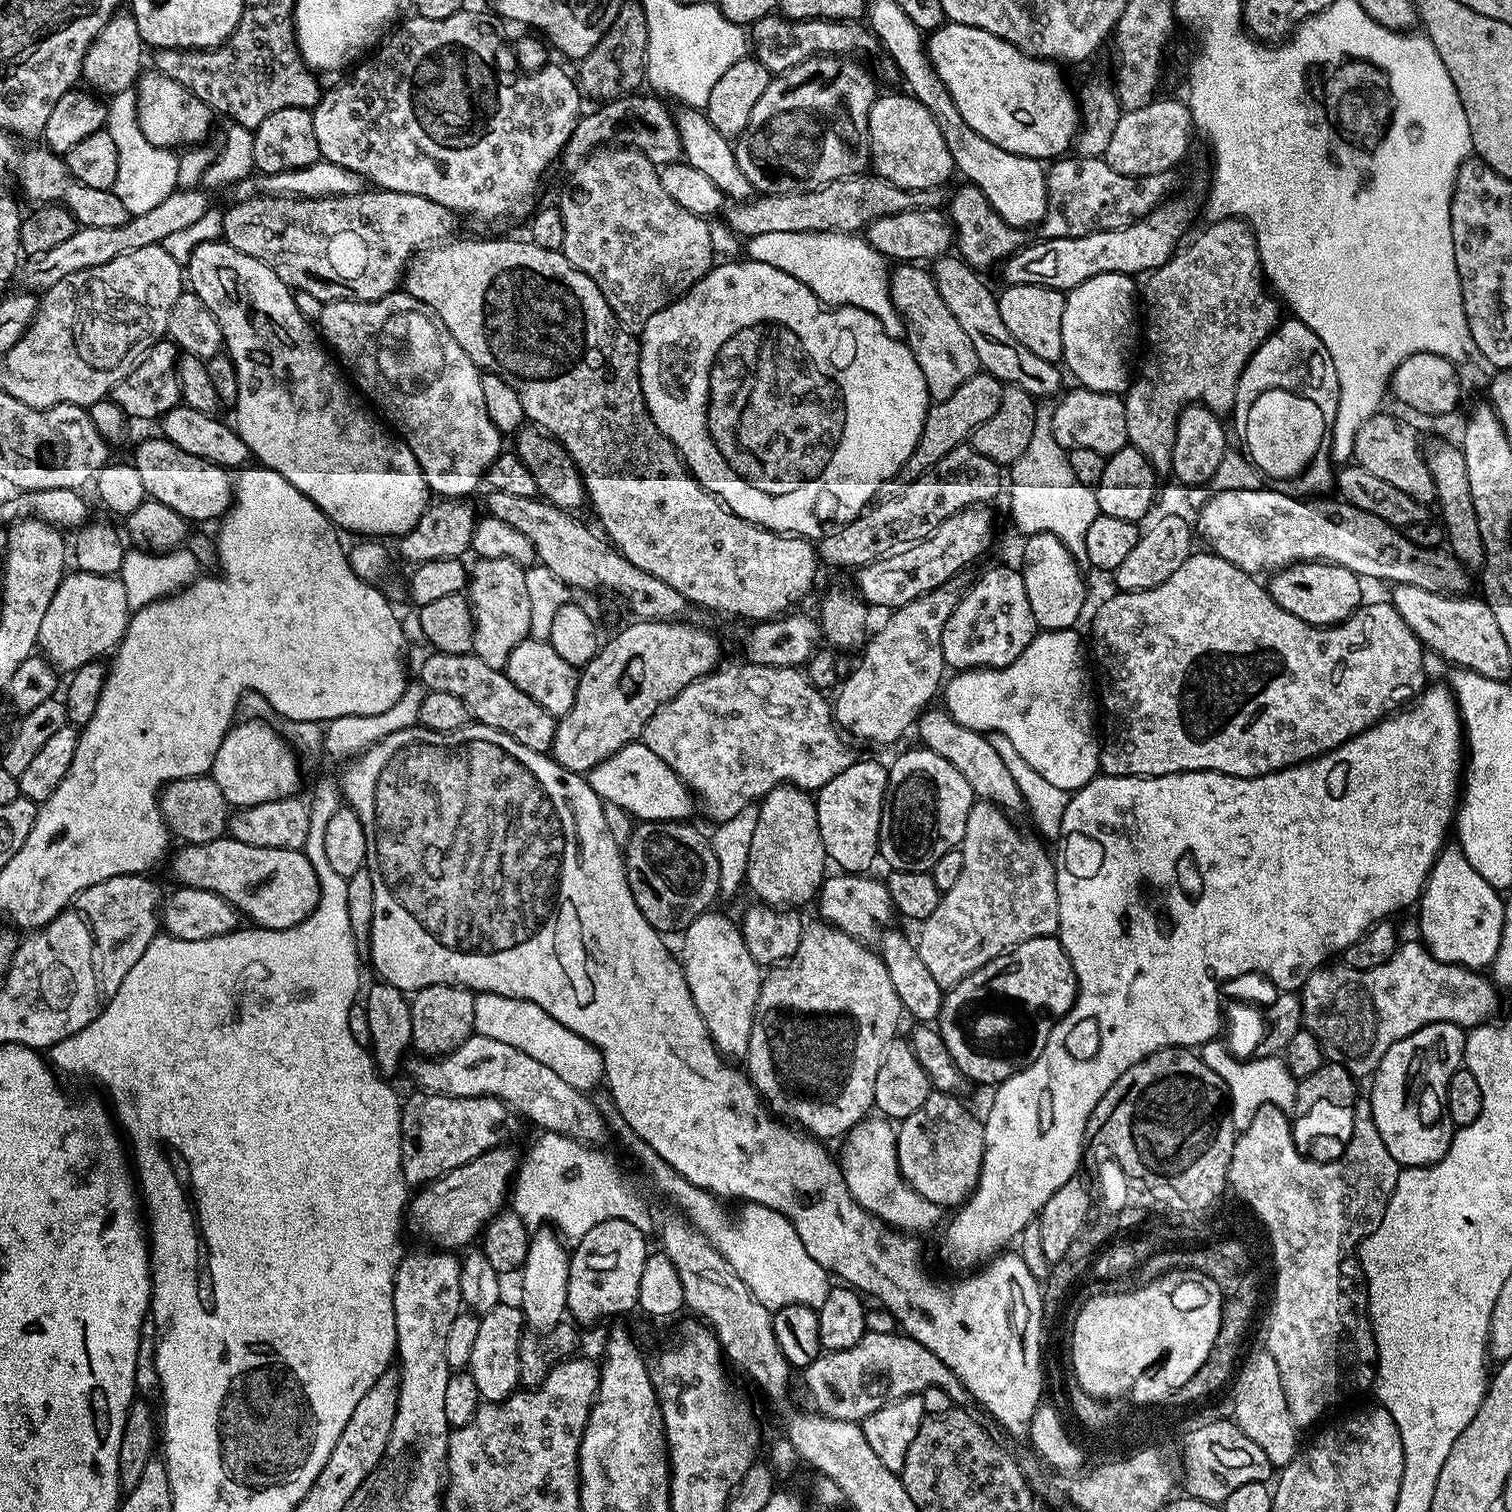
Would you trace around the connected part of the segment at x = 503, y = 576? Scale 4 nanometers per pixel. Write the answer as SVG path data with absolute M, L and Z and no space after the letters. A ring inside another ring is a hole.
M494 558L493 560L475 561L476 565L470 568L470 583L466 589L467 599L472 605L472 621L476 627L472 652L486 666L507 669L510 652L518 642L529 639L530 636L530 594L526 591L526 568L518 562L510 562L510 558Z

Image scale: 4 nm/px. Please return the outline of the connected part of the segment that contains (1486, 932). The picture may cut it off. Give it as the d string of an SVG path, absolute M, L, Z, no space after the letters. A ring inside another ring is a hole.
M1449 843L1437 854L1420 894L1419 907L1428 909L1420 916L1419 939L1435 960L1461 964L1463 968L1473 970L1487 969L1498 954L1502 916L1497 910L1503 909L1504 902L1505 897L1498 889L1490 886L1490 882L1466 862L1466 854L1459 843ZM1448 908L1468 909L1451 912ZM1492 908L1496 908L1496 912Z

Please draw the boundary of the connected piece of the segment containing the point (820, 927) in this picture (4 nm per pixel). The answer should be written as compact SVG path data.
M823 922L809 923L802 934L802 942L798 942L798 950L785 963L773 967L772 972L763 977L758 994L758 1006L754 1010L754 1026L750 1030L748 1055L746 1057L746 1075L760 1093L761 1100L765 1101L777 1117L799 1126L813 1138L829 1142L835 1136L843 1137L854 1125L865 1119L874 1108L874 1078L878 1078L878 1066L884 1057L886 1046L891 1040L897 1039L900 1028L900 1016L905 1015L905 1009L894 985L887 973L887 966L875 951L871 952L869 945L863 940L855 940L841 928L834 928Z

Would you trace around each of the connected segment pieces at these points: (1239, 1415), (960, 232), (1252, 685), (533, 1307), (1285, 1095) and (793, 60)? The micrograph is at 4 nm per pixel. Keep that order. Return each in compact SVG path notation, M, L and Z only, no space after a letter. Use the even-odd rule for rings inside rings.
M1268 1351L1260 1352L1259 1356L1252 1356L1248 1361L1245 1359L1235 1373L1234 1385L1236 1386L1232 1398L1234 1412L1230 1416L1242 1430L1242 1434L1250 1438L1250 1442L1262 1446L1262 1454L1270 1458L1273 1469L1283 1470L1296 1457L1298 1429L1290 1414L1278 1362L1274 1362L1274 1358Z
M965 183L956 193L951 193L950 203L946 212L952 221L954 244L959 255L967 263L977 270L992 268L1008 259L1009 256L1019 252L1026 243L1025 233L1019 228L1012 228L996 213L994 206L973 184ZM952 200L952 205L951 204Z
M1210 550L1193 551L1191 556L1186 558L1186 562L1182 562L1182 566L1178 566L1178 570L1174 570L1174 574L1170 574L1170 578L1166 578L1166 582L1162 582L1162 586L1154 586L1150 590L1138 590L1137 592L1121 592L1117 591L1116 596L1112 596L1109 600L1104 600L1100 604L1100 609L1092 616L1092 640L1090 636L1090 656L1094 661L1094 668L1100 671L1100 684L1098 680L1098 700L1102 705L1102 728L1108 733L1103 733L1102 743L1100 746L1100 772L1105 776L1169 776L1175 772L1221 772L1227 776L1265 776L1271 772L1281 772L1284 768L1292 768L1296 764L1305 764L1308 760L1313 760L1315 756L1326 754L1330 750L1334 750L1338 746L1342 746L1350 738L1354 738L1358 734L1362 734L1367 728L1385 719L1389 714L1395 713L1397 710L1403 709L1409 702L1417 699L1418 693L1425 687L1424 681L1424 655L1426 649L1420 640L1414 634L1414 630L1410 630L1410 626L1406 626L1406 622L1402 618L1402 614L1398 614L1398 610L1391 602L1384 604L1368 604L1361 603L1352 615L1347 616L1340 624L1333 624L1326 628L1320 628L1317 624L1310 622L1302 622L1302 618L1294 618L1294 614L1290 614L1290 610L1282 610L1282 606L1278 606L1278 602L1274 602L1274 598L1268 592L1267 587L1263 583L1259 584L1257 577L1250 572L1243 572L1238 566L1234 566L1230 562L1226 562L1221 556L1217 556Z
M540 1230L528 1241L528 1253L524 1267L519 1269L520 1300L518 1307L524 1311L524 1323L533 1333L543 1334L554 1326L565 1323L568 1312L568 1261L569 1249L559 1235ZM537 1235L537 1236L536 1236ZM564 1243L564 1244L563 1244Z
M1220 1038L1199 1045L1198 1054L1202 1062L1206 1062L1206 1066L1210 1066L1210 1070L1214 1070L1218 1078L1222 1078L1224 1087L1228 1089L1228 1098L1232 1105L1232 1120L1236 1123L1237 1129L1242 1130L1250 1126L1257 1110L1267 1104L1285 1110L1295 1109L1298 1082L1292 1077L1288 1065L1279 1055L1257 1055L1251 1060L1240 1060L1228 1051L1227 1043Z
M773 14L770 16L762 17L758 22L751 25L750 28L750 42L754 47L755 57L762 62L762 66L766 66L766 70L773 74L779 74L790 70L794 66L798 66L802 62L806 62L812 56L842 56L845 58L851 57L853 54L860 54L856 52L872 52L877 51L878 41L876 35L872 33L871 28L865 26L863 23L857 22L855 20L792 20L788 16L783 14Z

